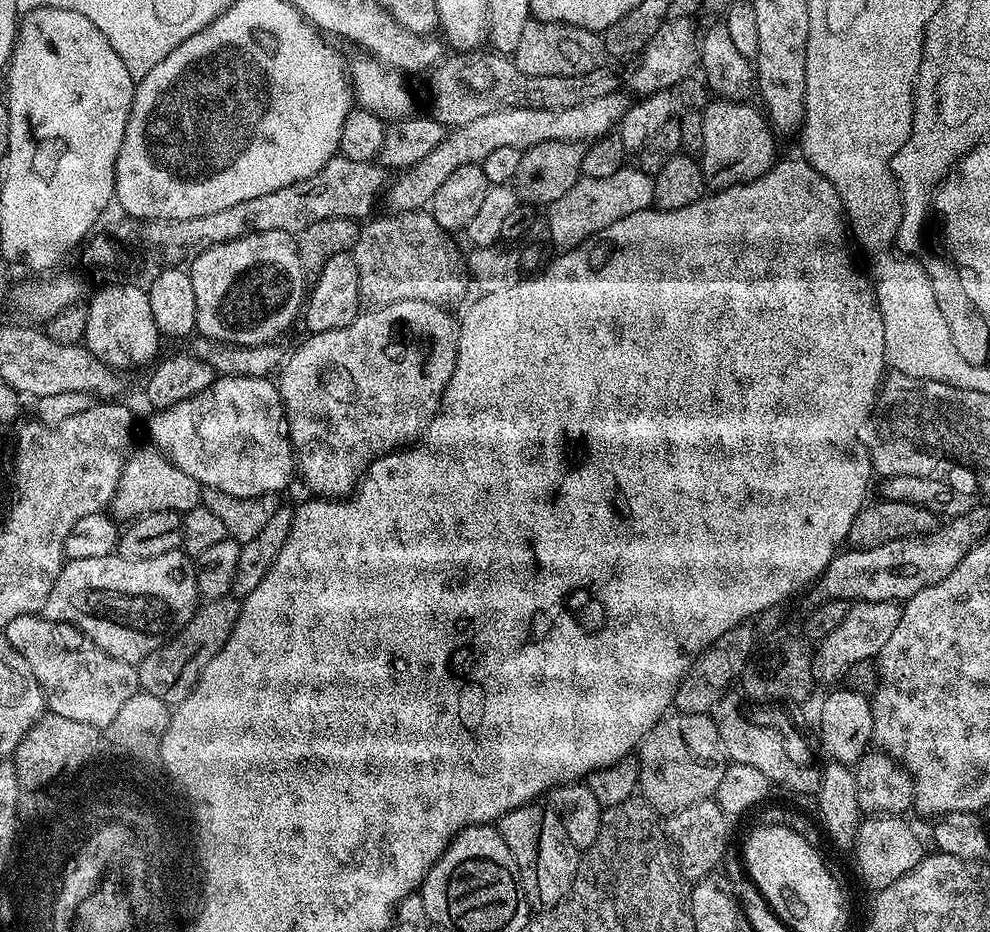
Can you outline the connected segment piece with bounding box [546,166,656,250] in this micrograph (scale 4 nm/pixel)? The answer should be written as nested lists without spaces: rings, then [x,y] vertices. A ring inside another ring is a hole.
[[[625,166],[618,174],[610,174],[610,178],[592,178],[581,175],[580,179],[558,198],[558,202],[547,205],[548,232],[547,239],[556,250],[567,250],[586,242],[598,230],[606,230],[606,226],[614,226],[618,218],[626,218],[626,214],[638,214],[642,210],[653,207],[655,179],[643,172],[638,166]]]

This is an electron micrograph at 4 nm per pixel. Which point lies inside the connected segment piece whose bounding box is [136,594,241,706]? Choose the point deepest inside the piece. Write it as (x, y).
(169, 672)

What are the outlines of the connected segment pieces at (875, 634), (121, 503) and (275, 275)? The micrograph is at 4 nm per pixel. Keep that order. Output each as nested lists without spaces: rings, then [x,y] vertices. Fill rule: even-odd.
[[[857,600],[848,609],[848,613],[838,627],[833,630],[826,639],[819,641],[818,651],[814,656],[814,668],[817,673],[820,672],[824,676],[839,677],[847,671],[847,668],[854,666],[854,662],[862,662],[863,660],[872,660],[879,656],[882,646],[886,646],[886,642],[890,638],[890,634],[894,634],[894,626],[898,626],[898,618],[900,617],[901,605],[891,600]]]
[[[145,446],[125,459],[123,472],[112,495],[110,512],[117,521],[131,522],[151,512],[185,513],[202,504],[202,486],[186,470],[178,470],[160,452]],[[124,520],[124,521],[123,521]]]
[[[266,230],[238,238],[234,242],[222,242],[191,261],[190,271],[194,282],[194,299],[198,305],[196,332],[221,344],[270,344],[292,323],[297,323],[306,303],[306,281],[302,262],[298,262],[298,250],[291,232]]]

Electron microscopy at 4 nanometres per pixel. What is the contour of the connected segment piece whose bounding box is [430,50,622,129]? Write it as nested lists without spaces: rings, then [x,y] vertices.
[[[460,50],[432,76],[431,115],[449,129],[474,122],[482,114],[507,108],[549,108],[566,110],[566,106],[578,106],[578,102],[590,102],[590,98],[603,98],[605,94],[621,91],[620,76],[608,66],[590,70],[590,74],[578,74],[574,78],[534,78],[534,74],[522,74],[515,59],[495,50]]]

